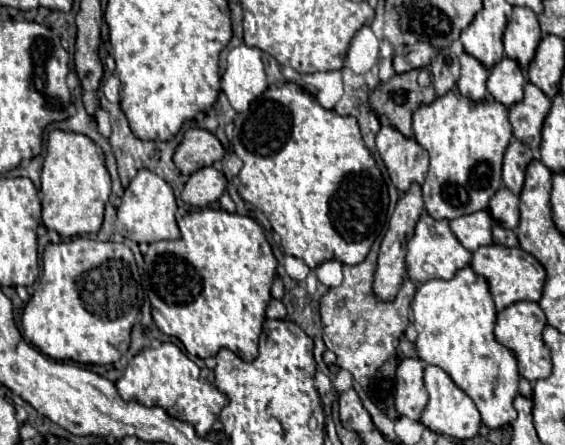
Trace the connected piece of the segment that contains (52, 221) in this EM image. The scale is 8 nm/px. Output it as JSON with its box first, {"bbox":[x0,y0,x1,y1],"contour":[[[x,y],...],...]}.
{"bbox":[42,129,110,237],"contour":[[[54,129],[48,135],[42,165],[42,221],[62,237],[96,233],[102,225],[104,207],[110,195],[110,175],[96,143],[82,133]]]}

